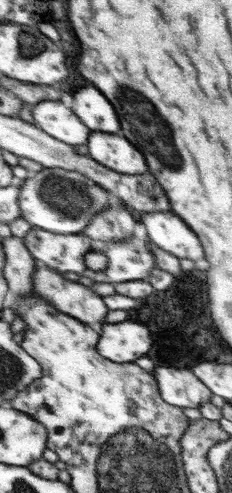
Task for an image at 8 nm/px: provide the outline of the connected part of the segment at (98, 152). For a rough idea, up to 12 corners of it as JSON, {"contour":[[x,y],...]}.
{"contour":[[92,132],[93,159],[127,175],[149,171],[127,137]]}

